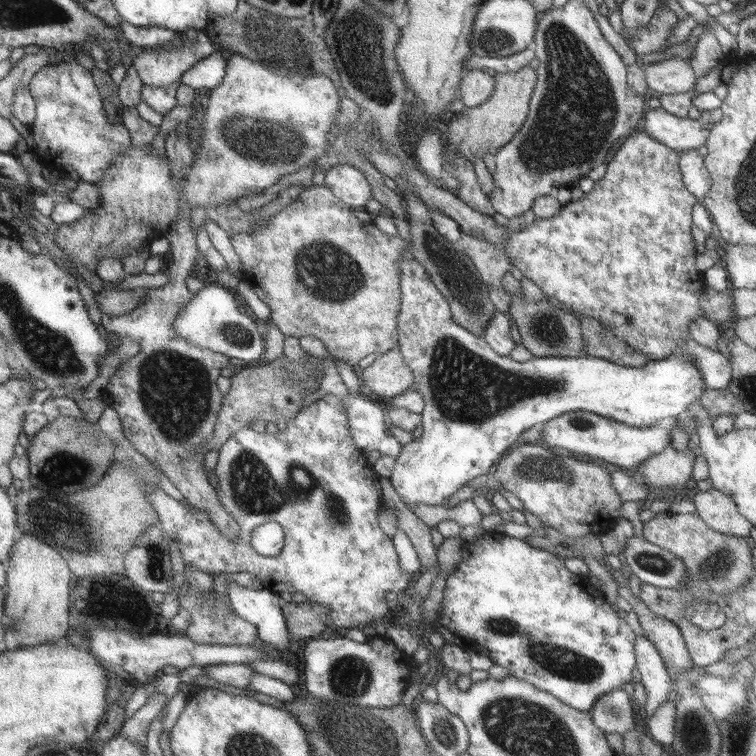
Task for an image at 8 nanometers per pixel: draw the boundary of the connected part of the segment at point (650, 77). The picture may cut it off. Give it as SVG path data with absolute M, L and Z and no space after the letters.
M668 58L662 62L651 63L643 67L646 82L650 90L658 94L682 94L693 90L697 76L691 67L690 59Z

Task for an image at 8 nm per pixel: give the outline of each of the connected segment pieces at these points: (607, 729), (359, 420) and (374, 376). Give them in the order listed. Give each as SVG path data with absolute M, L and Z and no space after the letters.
M624 687L598 697L596 704L589 711L594 725L602 729L604 734L616 733L624 736L636 726L630 694Z
M350 394L347 399L340 400L340 402L345 406L345 411L350 420L351 433L359 448L366 449L367 451L378 450L378 452L393 456L395 459L399 457L403 444L389 432L390 425L386 420L384 410L376 402L364 396L352 397Z
M398 344L393 349L379 355L370 366L362 370L360 378L362 380L360 386L369 388L378 398L393 398L394 396L402 395L407 391L411 391L414 383L412 369L404 360Z

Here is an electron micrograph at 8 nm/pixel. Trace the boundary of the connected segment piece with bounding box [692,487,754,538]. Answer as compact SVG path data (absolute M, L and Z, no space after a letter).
M712 487L706 492L699 490L692 500L697 513L706 520L709 528L738 538L752 535L754 524L741 515L733 498L726 496L720 489Z

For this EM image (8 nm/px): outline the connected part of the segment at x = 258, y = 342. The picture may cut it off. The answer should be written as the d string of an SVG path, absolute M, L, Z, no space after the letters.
M210 284L210 286L202 288L200 292L196 292L196 296L192 300L185 304L182 312L178 314L178 318L174 320L174 331L176 331L176 335L180 338L185 338L188 344L206 348L212 352L219 352L230 358L239 358L243 361L244 365L260 364L260 356L264 354L264 344L262 343L264 342L264 338L258 332L258 324L252 320L252 314L242 314L238 310L240 302L236 301L233 293L233 290L228 290L217 284Z

